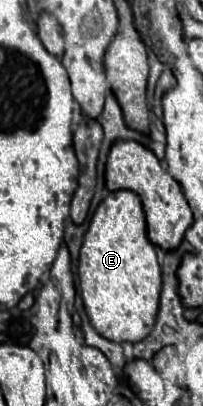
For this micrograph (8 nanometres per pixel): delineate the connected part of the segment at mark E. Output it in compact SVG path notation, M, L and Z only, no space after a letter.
M113 191L91 217L79 253L77 275L85 311L95 331L115 343L143 341L157 317L161 268L145 220L147 226L141 199L133 191Z

